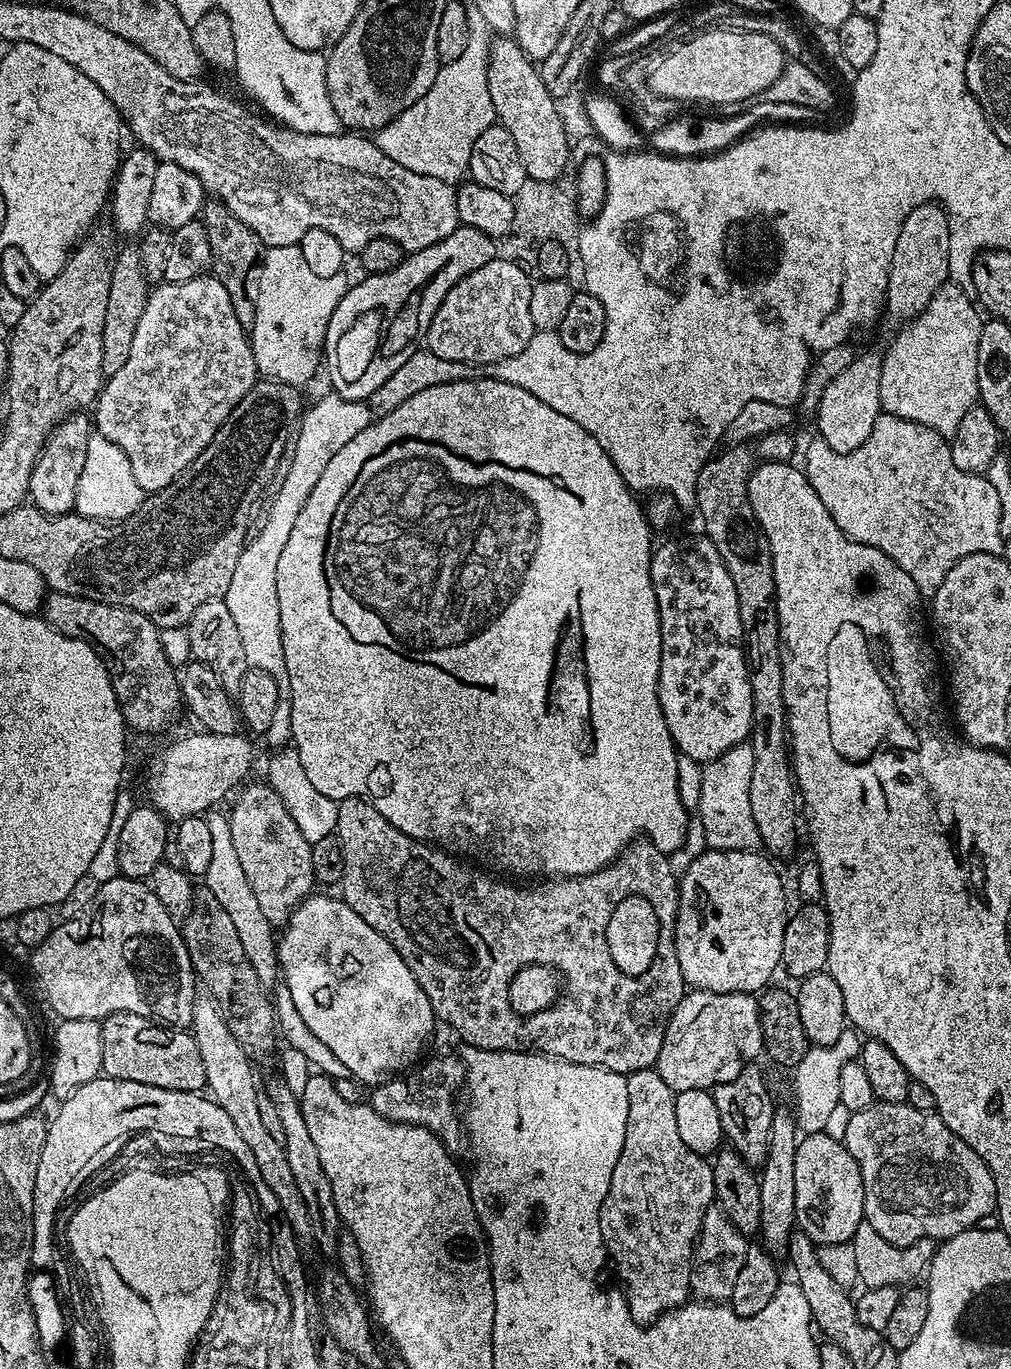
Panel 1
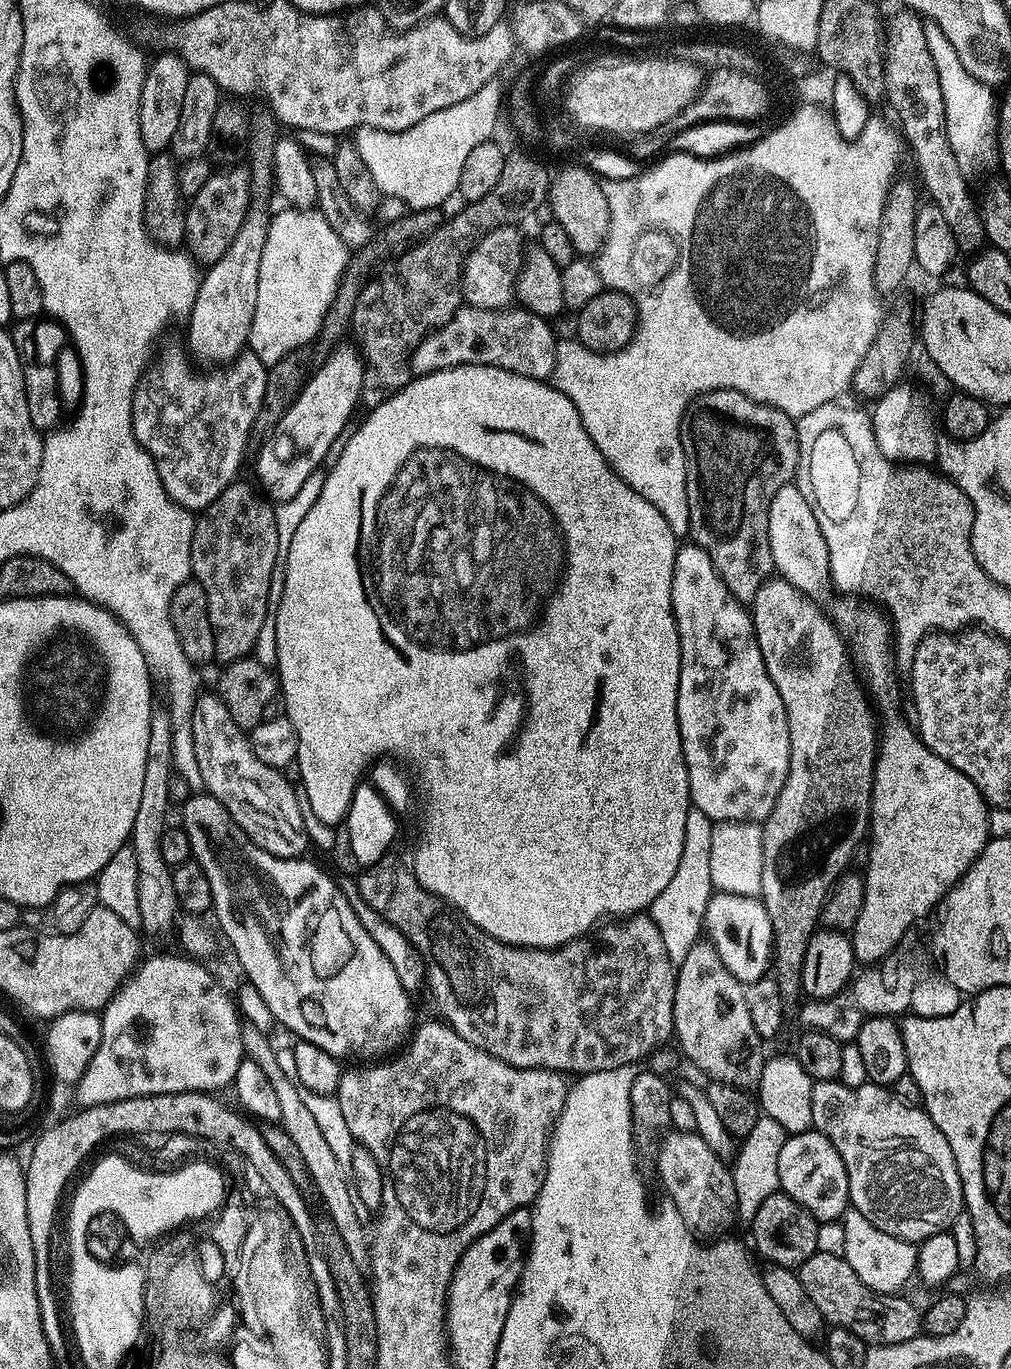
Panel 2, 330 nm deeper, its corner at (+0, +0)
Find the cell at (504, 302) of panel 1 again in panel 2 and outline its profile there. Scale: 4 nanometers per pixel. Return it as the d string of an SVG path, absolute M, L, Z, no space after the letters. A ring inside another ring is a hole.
M509 306L501 311L496 311L494 309L480 309L479 312L462 312L456 318L453 324L449 324L448 328L444 329L444 332L441 333L441 336L432 337L431 340L428 340L427 343L423 343L423 348L420 348L420 352L416 354L415 360L415 377L425 376L431 372L437 372L443 368L457 368L463 364L481 364L482 366L498 366L502 370L510 370L514 374L522 374L526 378L534 378L535 380L547 381L552 375L552 371L555 366L555 352L556 344L558 341L557 334L552 333L552 328L547 319L543 316L535 316L532 312L525 310L520 306Z

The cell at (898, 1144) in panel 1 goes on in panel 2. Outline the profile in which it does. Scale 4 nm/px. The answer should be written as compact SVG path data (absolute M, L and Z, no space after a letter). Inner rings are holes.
M840 1080L815 1081L813 1083L813 1098L811 1099L813 1107L812 1128L817 1132L821 1132L826 1138L830 1138L834 1150L838 1150L838 1154L846 1166L848 1198L851 1207L860 1211L874 1227L880 1231L885 1231L888 1235L897 1236L899 1239L906 1241L923 1242L930 1238L931 1235L949 1231L958 1218L958 1214L965 1211L962 1182L958 1174L958 1166L954 1162L954 1154L950 1150L950 1142L946 1142L946 1134L942 1134L942 1130L938 1130L938 1126L930 1119L923 1107L916 1106L916 1108L911 1108L906 1101L899 1100L898 1097L891 1096L888 1092L891 1091L885 1085L871 1082L864 1083L857 1088L851 1088L842 1084Z

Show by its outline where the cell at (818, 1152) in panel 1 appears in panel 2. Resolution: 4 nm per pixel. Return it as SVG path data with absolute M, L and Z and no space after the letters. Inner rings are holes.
M809 1130L787 1137L778 1155L778 1178L782 1191L797 1200L817 1221L839 1221L850 1208L846 1166L830 1138L821 1132Z

